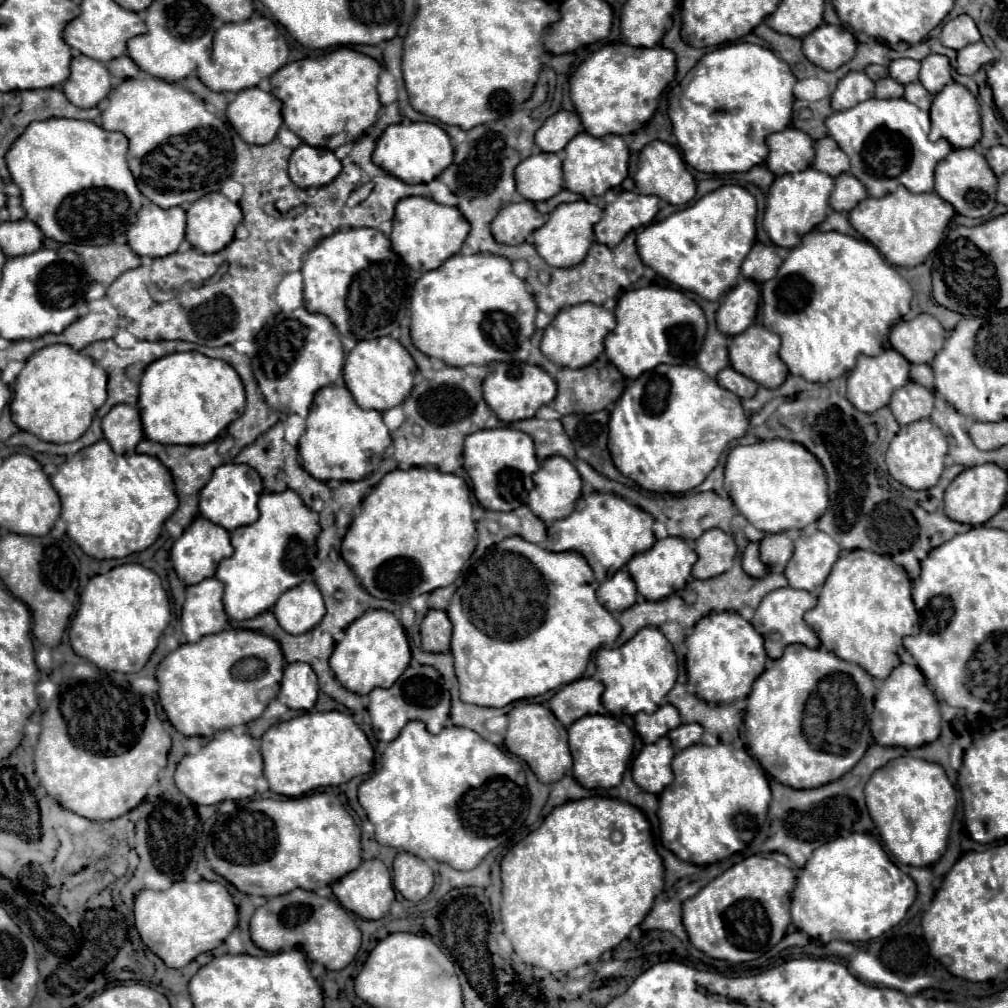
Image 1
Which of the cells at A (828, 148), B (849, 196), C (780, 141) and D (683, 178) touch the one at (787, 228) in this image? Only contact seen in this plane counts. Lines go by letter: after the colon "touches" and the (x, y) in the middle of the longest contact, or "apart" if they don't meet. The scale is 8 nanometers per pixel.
A: touches (822, 171)
B: touches (830, 193)
C: touches (794, 172)
D: apart

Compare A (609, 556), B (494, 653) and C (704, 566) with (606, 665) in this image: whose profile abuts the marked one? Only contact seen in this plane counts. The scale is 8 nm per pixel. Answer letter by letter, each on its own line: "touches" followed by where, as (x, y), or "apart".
A: apart
B: touches (602, 647)
C: apart

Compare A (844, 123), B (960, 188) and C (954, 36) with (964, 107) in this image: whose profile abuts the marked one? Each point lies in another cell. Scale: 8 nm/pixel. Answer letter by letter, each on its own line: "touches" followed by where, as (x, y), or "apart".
A: touches (938, 139)
B: touches (965, 147)
C: apart

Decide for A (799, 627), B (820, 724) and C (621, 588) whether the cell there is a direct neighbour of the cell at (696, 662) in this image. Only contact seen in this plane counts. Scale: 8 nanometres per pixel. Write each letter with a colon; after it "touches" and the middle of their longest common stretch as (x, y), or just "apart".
A: touches (763, 639)
B: touches (754, 682)
C: apart

